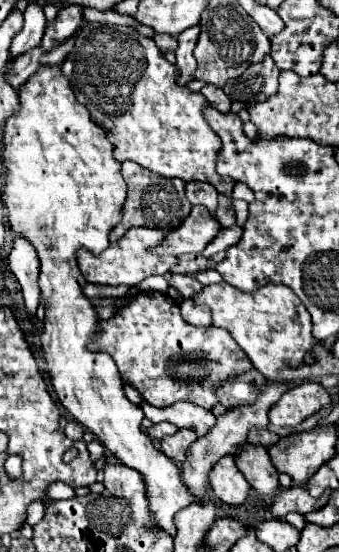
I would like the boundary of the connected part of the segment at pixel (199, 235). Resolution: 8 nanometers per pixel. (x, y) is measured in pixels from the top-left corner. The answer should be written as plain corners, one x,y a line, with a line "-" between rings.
193,206
187,220
183,220
179,228
167,232
163,240
165,246
157,246
155,252
171,254
171,256
179,256
185,252
199,254
217,236
219,230
221,226
215,216
211,216
205,208

